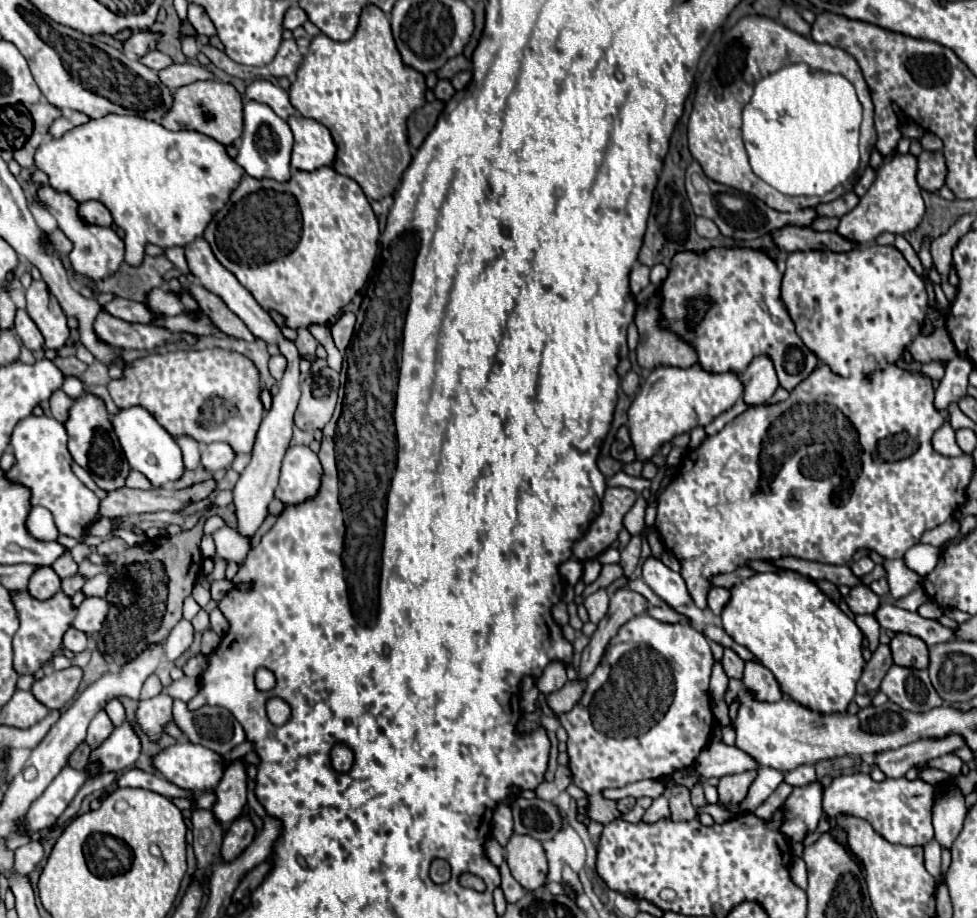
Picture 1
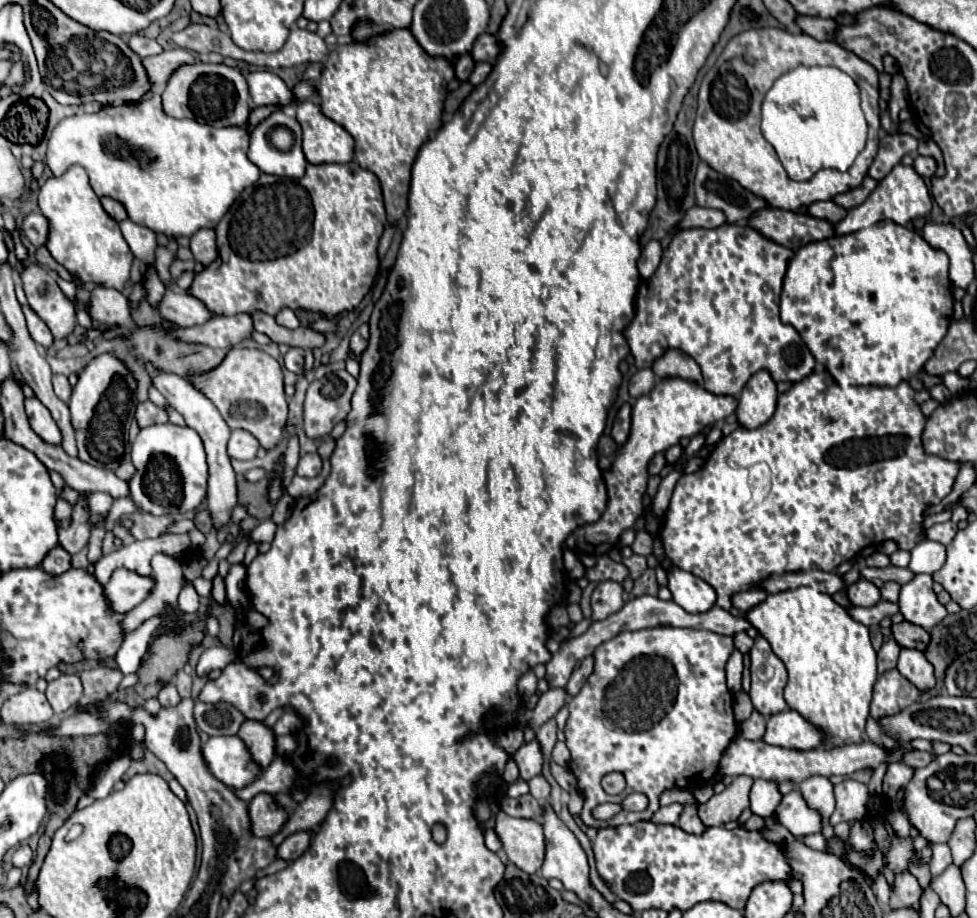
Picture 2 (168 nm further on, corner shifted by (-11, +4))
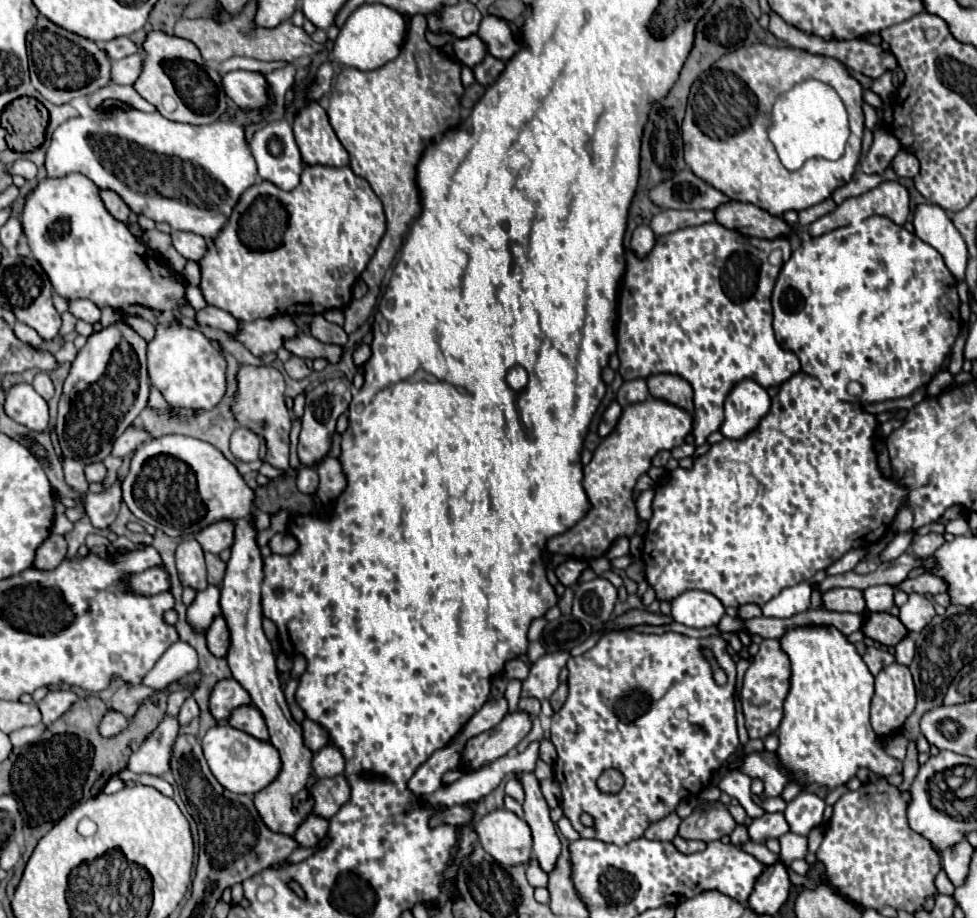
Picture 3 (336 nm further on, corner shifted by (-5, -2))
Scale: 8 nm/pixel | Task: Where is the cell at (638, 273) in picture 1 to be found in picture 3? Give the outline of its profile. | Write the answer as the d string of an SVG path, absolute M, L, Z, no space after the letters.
M638 226L632 234L632 242L630 242L630 248L638 254L638 256L646 256L646 252L650 252L650 248L654 246L656 242L656 236L652 232L650 226Z

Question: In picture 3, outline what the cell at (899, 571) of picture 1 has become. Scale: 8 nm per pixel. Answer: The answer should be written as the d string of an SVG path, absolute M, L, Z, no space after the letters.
M912 592L908 602L904 606L900 606L898 618L908 628L908 632L920 632L934 616L936 616L936 612L934 612L932 602L926 596Z

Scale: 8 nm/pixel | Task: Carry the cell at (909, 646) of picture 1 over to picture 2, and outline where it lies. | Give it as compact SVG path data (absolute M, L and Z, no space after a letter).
M906 620L900 622L900 624L894 624L892 634L894 634L896 642L902 648L914 648L914 650L924 652L928 648L928 644L930 644L930 634L926 630L922 630L922 626L910 624Z

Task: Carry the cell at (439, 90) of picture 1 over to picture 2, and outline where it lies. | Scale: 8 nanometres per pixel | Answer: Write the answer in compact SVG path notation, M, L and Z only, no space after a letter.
M466 54L464 58L458 58L458 60L456 60L456 64L454 64L454 72L456 72L456 78L458 78L460 82L466 82L474 66L476 66L476 64L472 62L470 54Z

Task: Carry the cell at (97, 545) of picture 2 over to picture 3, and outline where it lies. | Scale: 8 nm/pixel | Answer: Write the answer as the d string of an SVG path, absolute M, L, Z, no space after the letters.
M116 480L102 494L92 494L92 492L86 494L84 506L96 528L108 528L120 510L120 502L122 502L122 482Z

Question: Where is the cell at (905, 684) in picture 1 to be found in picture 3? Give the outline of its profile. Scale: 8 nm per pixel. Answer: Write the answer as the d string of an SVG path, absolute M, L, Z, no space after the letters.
M906 636L896 644L896 662L908 666L912 658L914 658L914 640L910 636Z

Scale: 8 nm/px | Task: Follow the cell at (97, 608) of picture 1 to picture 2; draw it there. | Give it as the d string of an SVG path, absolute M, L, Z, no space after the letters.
M114 570L108 584L104 584L104 596L108 600L108 608L118 614L126 614L136 608L152 590L152 576L138 576L130 570Z

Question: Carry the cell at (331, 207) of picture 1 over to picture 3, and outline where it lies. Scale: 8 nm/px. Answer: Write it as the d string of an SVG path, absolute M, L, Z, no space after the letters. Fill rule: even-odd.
M304 166L300 186L296 186L290 192L284 192L276 184L272 184L268 180L262 180L262 182L252 184L240 196L240 200L238 200L238 204L236 204L236 208L234 208L228 224L224 226L224 230L220 232L220 236L210 242L210 250L198 262L200 264L200 270L202 270L200 290L202 290L202 294L204 294L204 298L206 298L208 304L230 312L234 318L238 318L242 322L250 322L250 320L258 320L258 318L272 318L272 316L282 316L282 314L294 316L294 314L300 314L300 312L324 314L326 310L332 310L332 308L344 308L344 306L350 304L352 284L356 282L356 278L362 274L362 270L370 262L370 258L372 258L372 254L374 254L380 238L384 236L384 232L386 232L386 220L384 220L382 202L380 202L380 198L374 194L374 190L370 188L370 184L364 178L354 176L354 172L348 166L342 166L342 168L334 168L334 166ZM242 234L258 234L256 236L258 240L244 238Z

